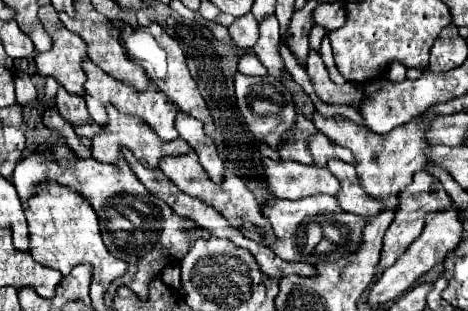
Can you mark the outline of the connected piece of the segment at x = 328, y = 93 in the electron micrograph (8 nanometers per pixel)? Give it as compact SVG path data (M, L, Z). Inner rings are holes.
M311 50L309 60L307 60L307 74L313 84L315 94L325 102L325 104L347 104L347 106L357 106L363 100L363 86L335 86L325 70L325 64L321 56Z

